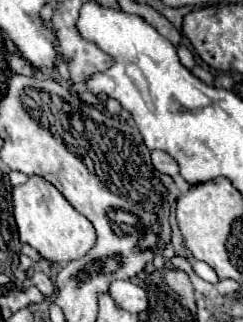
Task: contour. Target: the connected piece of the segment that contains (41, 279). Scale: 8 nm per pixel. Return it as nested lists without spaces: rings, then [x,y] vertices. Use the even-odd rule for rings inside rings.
[[[33,273],[33,275],[29,275],[23,281],[23,289],[29,289],[29,287],[37,287],[47,297],[55,293],[55,285],[53,285],[53,281],[45,273]]]

